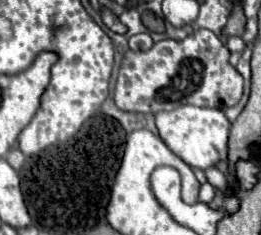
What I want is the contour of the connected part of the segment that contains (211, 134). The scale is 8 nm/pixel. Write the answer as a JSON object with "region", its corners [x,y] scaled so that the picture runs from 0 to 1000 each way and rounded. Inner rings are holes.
{"region":[[[693,447],[686,464],[602,481],[602,549],[609,583],[640,609],[640,626],[693,668],[716,702],[793,719],[808,702],[831,702],[847,719],[870,711],[870,591],[877,591],[877,515],[854,489],[847,464],[801,464],[801,455],[739,455],[739,447]]]}

